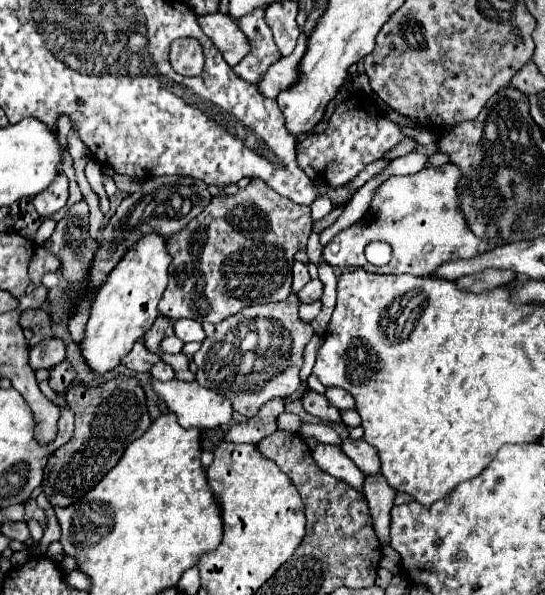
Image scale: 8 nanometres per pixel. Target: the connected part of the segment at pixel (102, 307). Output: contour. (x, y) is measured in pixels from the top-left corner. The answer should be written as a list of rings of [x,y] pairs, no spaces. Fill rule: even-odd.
[[[150,233],[124,255],[124,259],[108,275],[108,281],[96,293],[84,339],[80,341],[82,357],[96,375],[114,371],[130,353],[132,345],[140,341],[144,333],[152,327],[154,319],[158,317],[158,301],[168,285],[170,261],[172,257],[166,251],[166,239]]]

